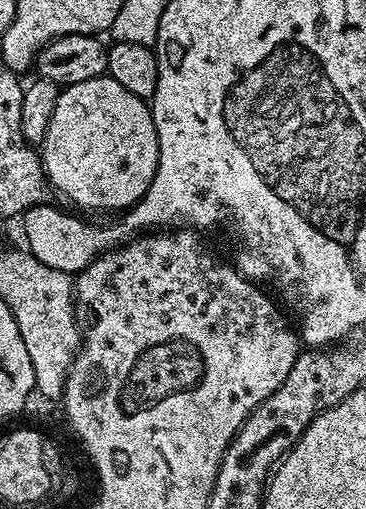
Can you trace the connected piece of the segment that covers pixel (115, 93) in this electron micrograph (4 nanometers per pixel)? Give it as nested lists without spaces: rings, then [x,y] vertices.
[[[107,74],[88,81],[63,86],[58,92],[56,109],[52,109],[52,121],[48,121],[48,133],[44,133],[44,141],[40,144],[40,158],[42,169],[46,172],[46,180],[49,181],[51,188],[57,194],[59,191],[68,202],[75,203],[76,206],[83,207],[86,211],[125,212],[146,196],[146,190],[152,185],[152,177],[158,168],[158,134],[154,124],[153,110],[148,106],[147,100],[128,93],[128,89],[124,89],[124,85],[120,85]]]

